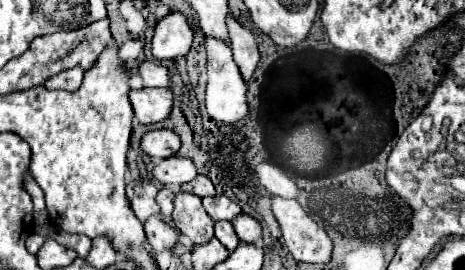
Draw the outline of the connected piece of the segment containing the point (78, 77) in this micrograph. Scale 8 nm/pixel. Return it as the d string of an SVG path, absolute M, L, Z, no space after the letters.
M72 67L72 69L66 69L50 79L44 81L44 87L46 89L64 89L64 91L78 91L80 85L82 85L82 77L84 77L84 69L80 67Z

